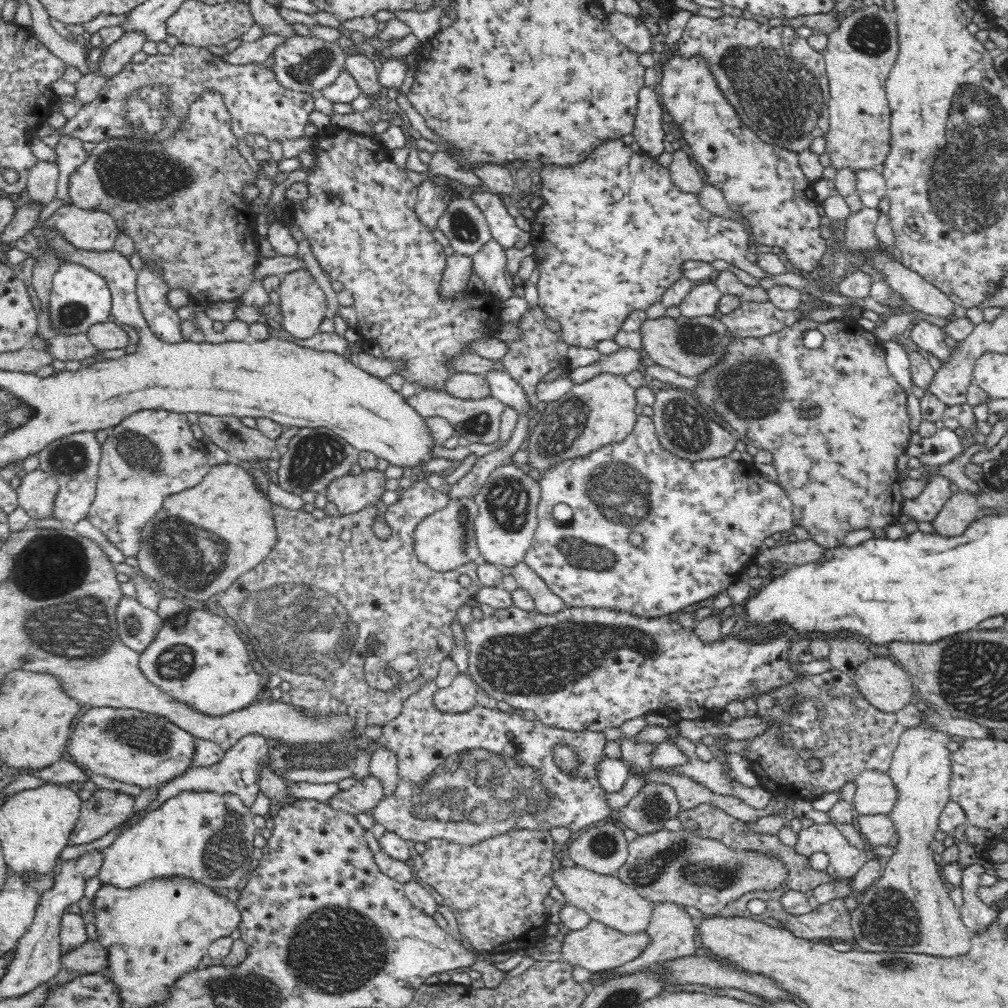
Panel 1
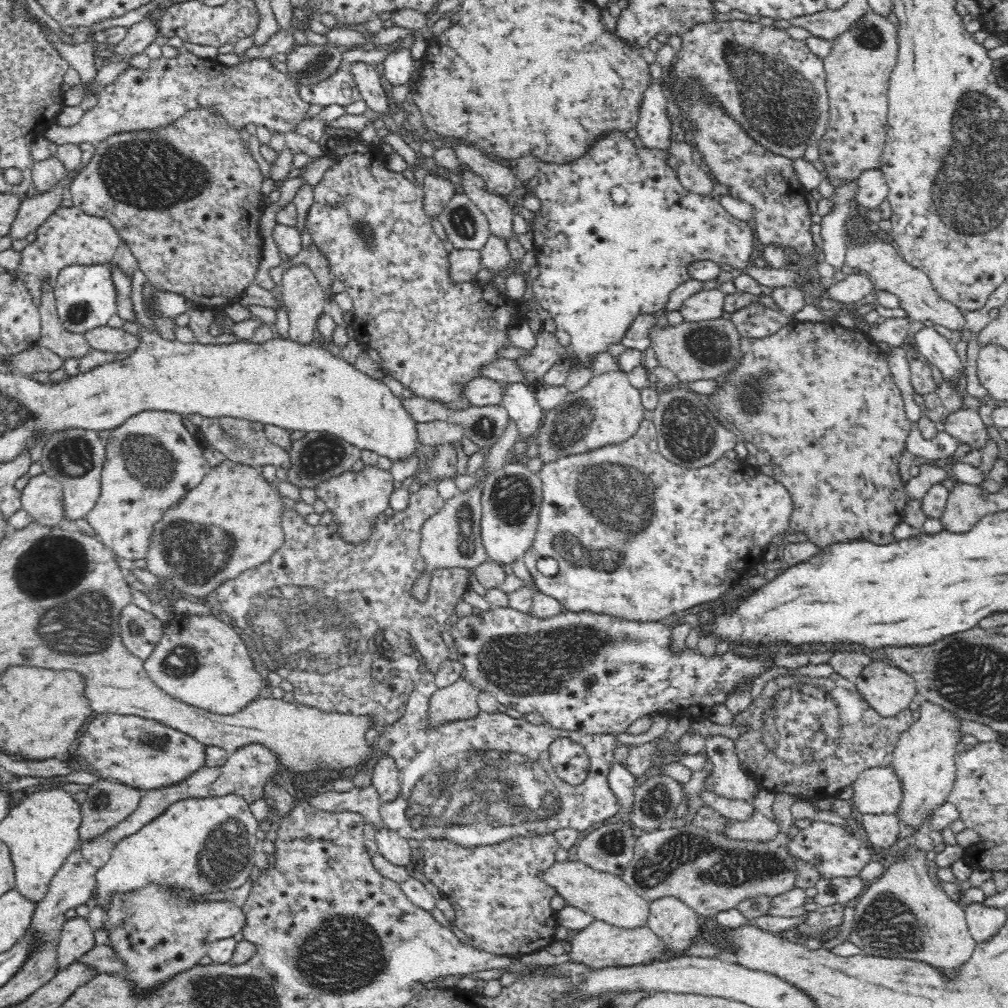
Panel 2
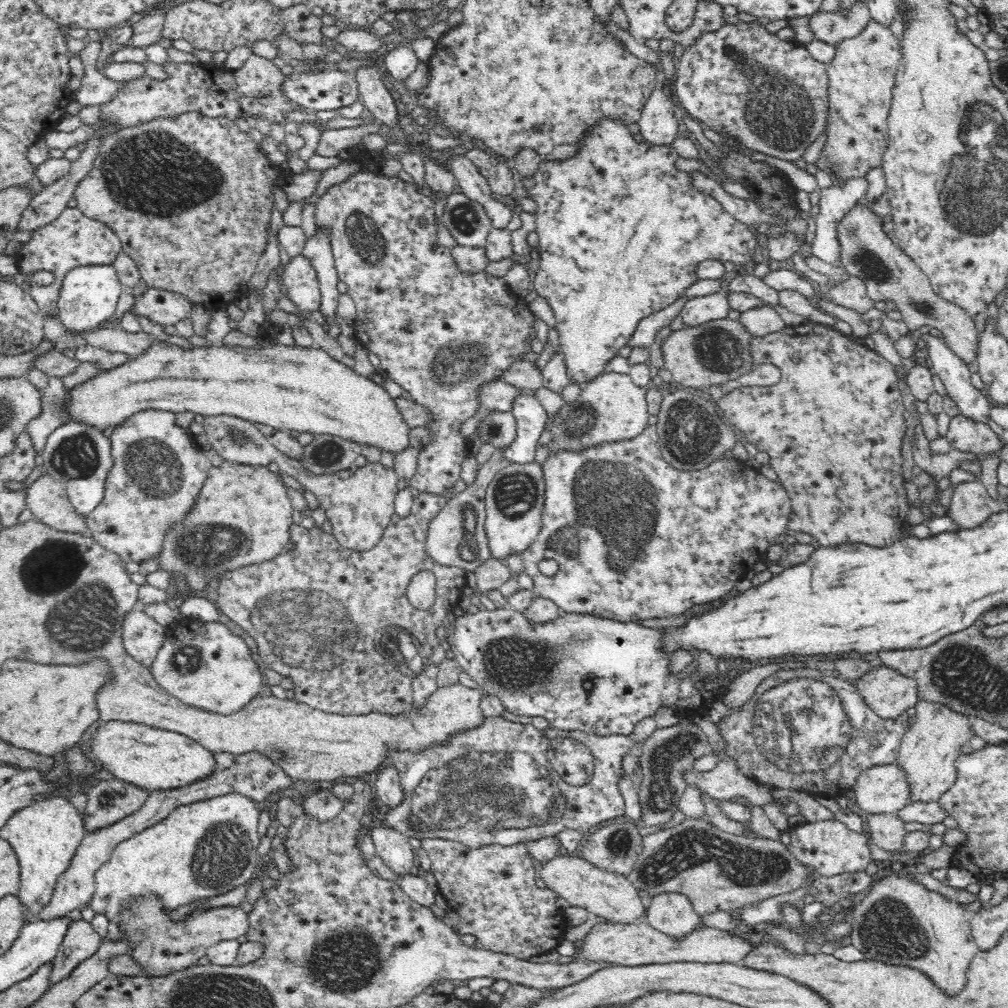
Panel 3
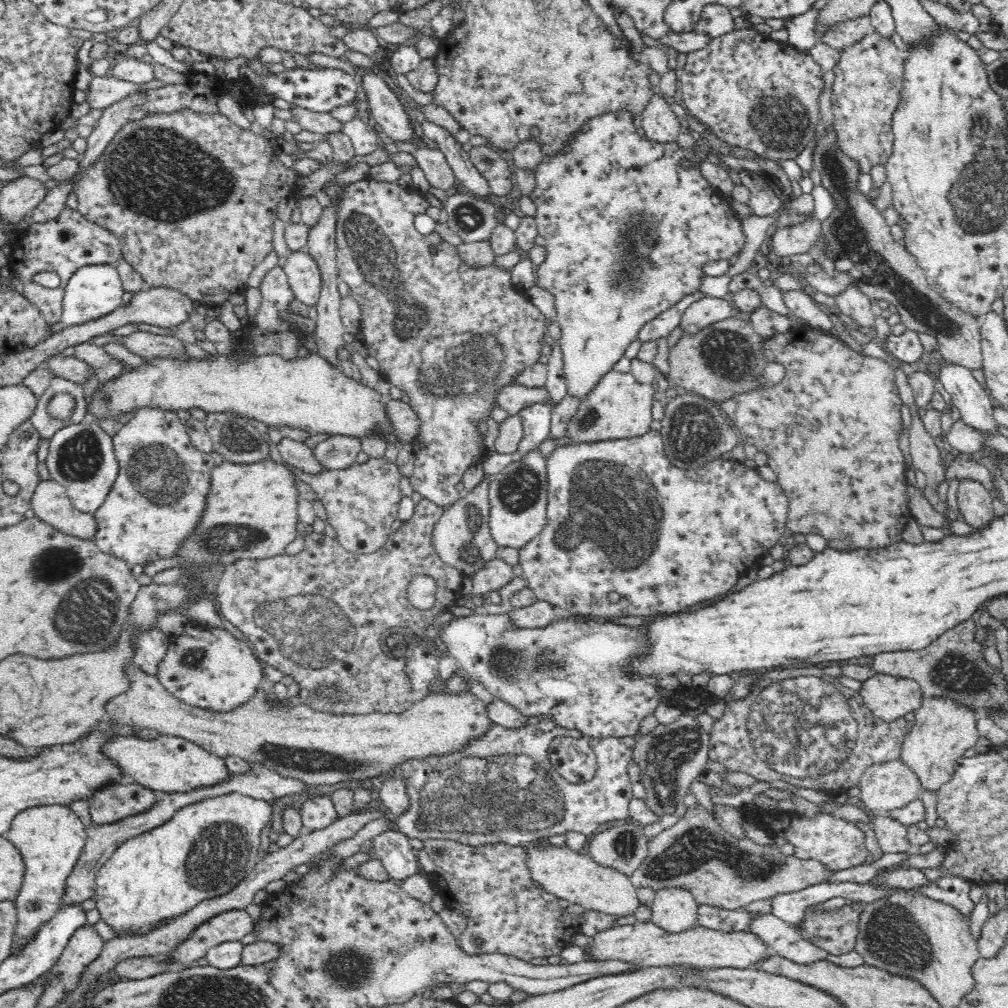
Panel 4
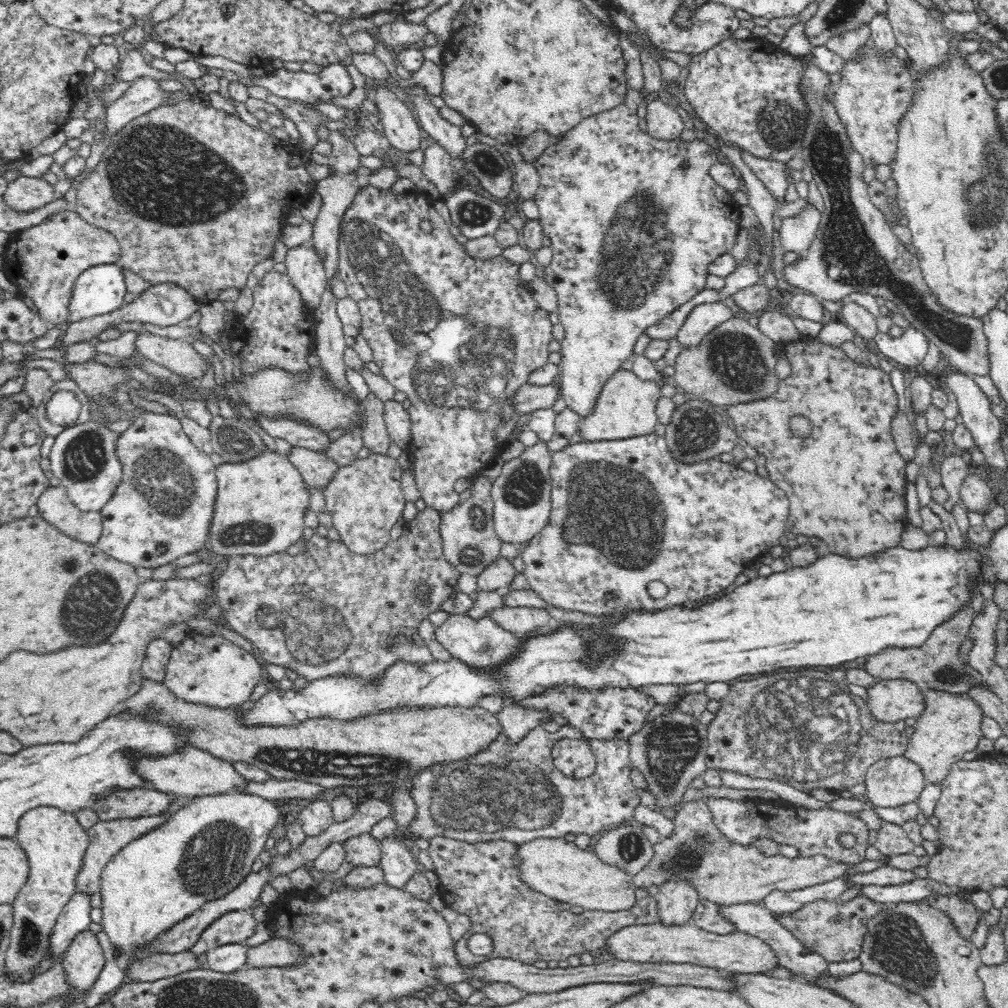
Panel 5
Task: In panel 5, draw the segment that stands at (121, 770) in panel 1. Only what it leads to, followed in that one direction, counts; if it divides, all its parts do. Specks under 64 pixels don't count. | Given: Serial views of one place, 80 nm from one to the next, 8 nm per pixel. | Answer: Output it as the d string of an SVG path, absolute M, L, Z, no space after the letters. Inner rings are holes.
M188 745L178 754L166 758L142 758L135 766L137 773L148 782L148 786L160 792L172 794L176 798L190 800L210 795L243 792L250 780L246 780L230 762L214 757L205 750Z

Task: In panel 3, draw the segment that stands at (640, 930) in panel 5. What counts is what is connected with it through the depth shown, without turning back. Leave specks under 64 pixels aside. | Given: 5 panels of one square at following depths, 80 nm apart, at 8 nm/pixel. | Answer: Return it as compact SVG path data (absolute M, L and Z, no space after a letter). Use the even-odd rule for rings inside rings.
M644 919L630 924L598 923L592 927L581 944L582 948L578 950L578 959L628 967L674 962L728 963L743 967L746 958L756 946L739 935L710 927L694 929L682 938L674 938L656 930Z

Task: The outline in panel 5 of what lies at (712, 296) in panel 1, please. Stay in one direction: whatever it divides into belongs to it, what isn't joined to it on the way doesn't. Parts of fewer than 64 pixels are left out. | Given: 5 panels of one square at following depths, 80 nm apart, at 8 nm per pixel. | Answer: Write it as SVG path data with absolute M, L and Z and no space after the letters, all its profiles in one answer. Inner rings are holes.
M725 302L700 304L693 308L676 336L681 352L697 347L709 332L732 317L732 310Z

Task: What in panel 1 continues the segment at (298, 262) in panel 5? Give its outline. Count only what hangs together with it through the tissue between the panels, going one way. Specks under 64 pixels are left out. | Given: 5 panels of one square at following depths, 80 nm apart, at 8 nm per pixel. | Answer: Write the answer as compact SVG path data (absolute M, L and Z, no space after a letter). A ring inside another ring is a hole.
M302 266L300 269L292 270L292 272L288 272L275 280L274 287L280 296L282 324L286 332L290 333L290 337L305 341L318 333L320 322L329 314L326 295L316 283L314 276Z

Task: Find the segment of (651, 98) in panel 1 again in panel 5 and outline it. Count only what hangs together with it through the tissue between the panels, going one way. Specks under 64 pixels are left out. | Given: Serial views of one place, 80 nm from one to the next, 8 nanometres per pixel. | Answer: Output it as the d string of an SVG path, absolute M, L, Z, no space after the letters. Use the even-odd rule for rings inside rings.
M660 100L647 103L647 114L644 119L647 124L647 134L664 141L681 139L685 127L680 114L670 104Z

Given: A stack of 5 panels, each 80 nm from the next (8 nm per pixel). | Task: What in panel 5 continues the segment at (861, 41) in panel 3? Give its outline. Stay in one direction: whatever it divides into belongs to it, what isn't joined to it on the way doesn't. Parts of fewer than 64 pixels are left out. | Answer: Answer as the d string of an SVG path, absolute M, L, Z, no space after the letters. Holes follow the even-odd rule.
M870 39L862 50L862 62L847 62L842 70L842 80L835 86L832 102L846 129L852 147L863 156L866 167L889 165L898 152L898 133L901 118L913 103L915 82L909 70L892 54L883 62Z

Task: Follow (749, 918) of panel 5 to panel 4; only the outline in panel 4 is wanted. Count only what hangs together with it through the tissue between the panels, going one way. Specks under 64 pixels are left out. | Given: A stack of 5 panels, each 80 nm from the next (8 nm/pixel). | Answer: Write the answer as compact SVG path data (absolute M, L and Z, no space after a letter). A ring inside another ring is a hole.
M771 912L752 914L752 920L746 927L751 933L758 935L772 953L776 953L782 959L798 963L799 966L812 966L812 963L822 962L828 957L826 951L804 939L792 925Z

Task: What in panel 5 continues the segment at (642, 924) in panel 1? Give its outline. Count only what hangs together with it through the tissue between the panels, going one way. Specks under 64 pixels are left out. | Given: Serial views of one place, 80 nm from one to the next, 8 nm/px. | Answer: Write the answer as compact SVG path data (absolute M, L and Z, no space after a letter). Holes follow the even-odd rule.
M542 837L516 844L514 857L518 859L516 869L522 883L555 901L606 912L628 910L636 902L637 886L631 874L602 862L595 852L584 850L564 837Z

